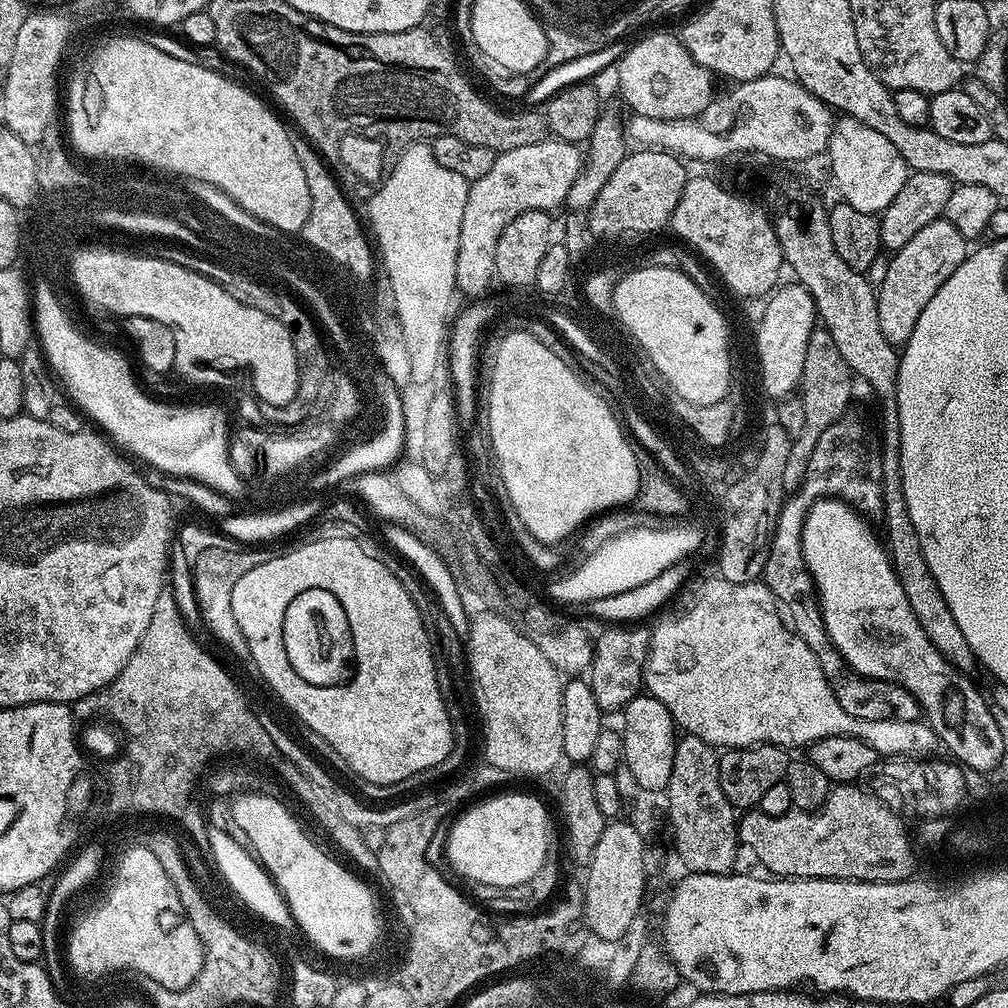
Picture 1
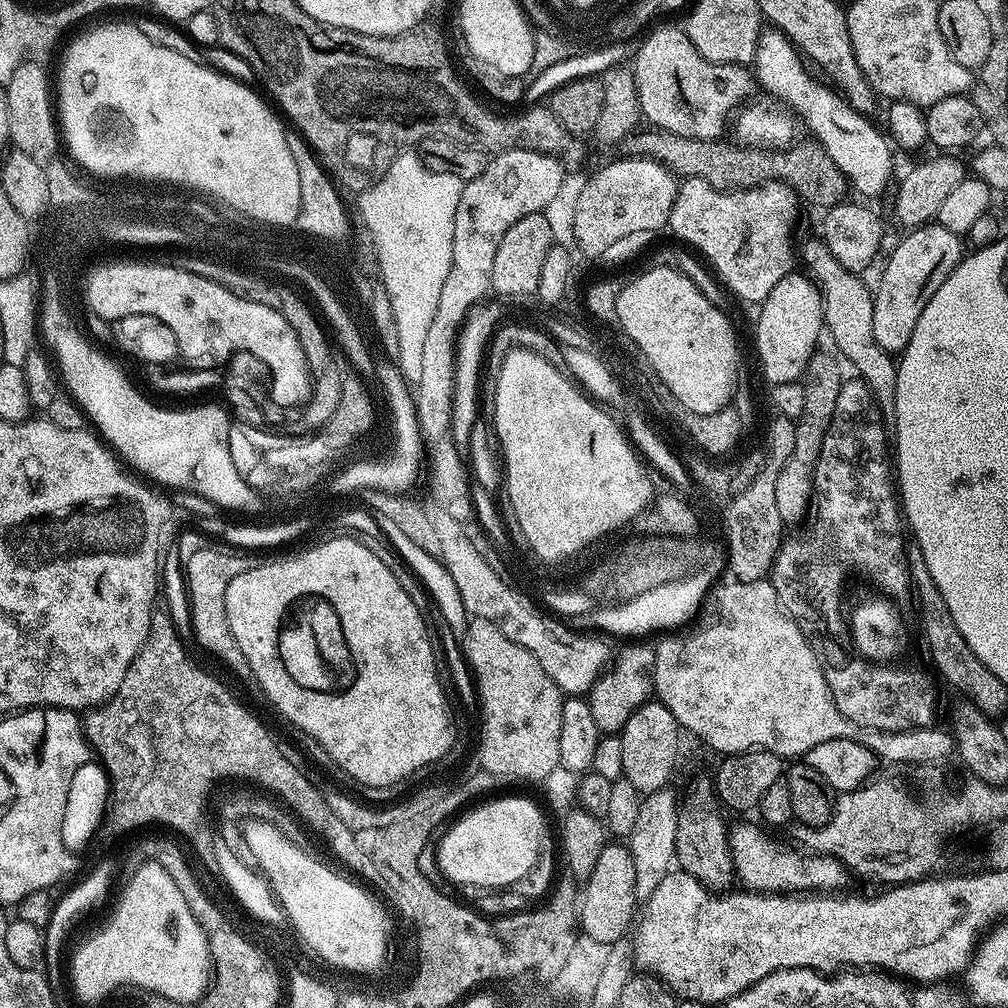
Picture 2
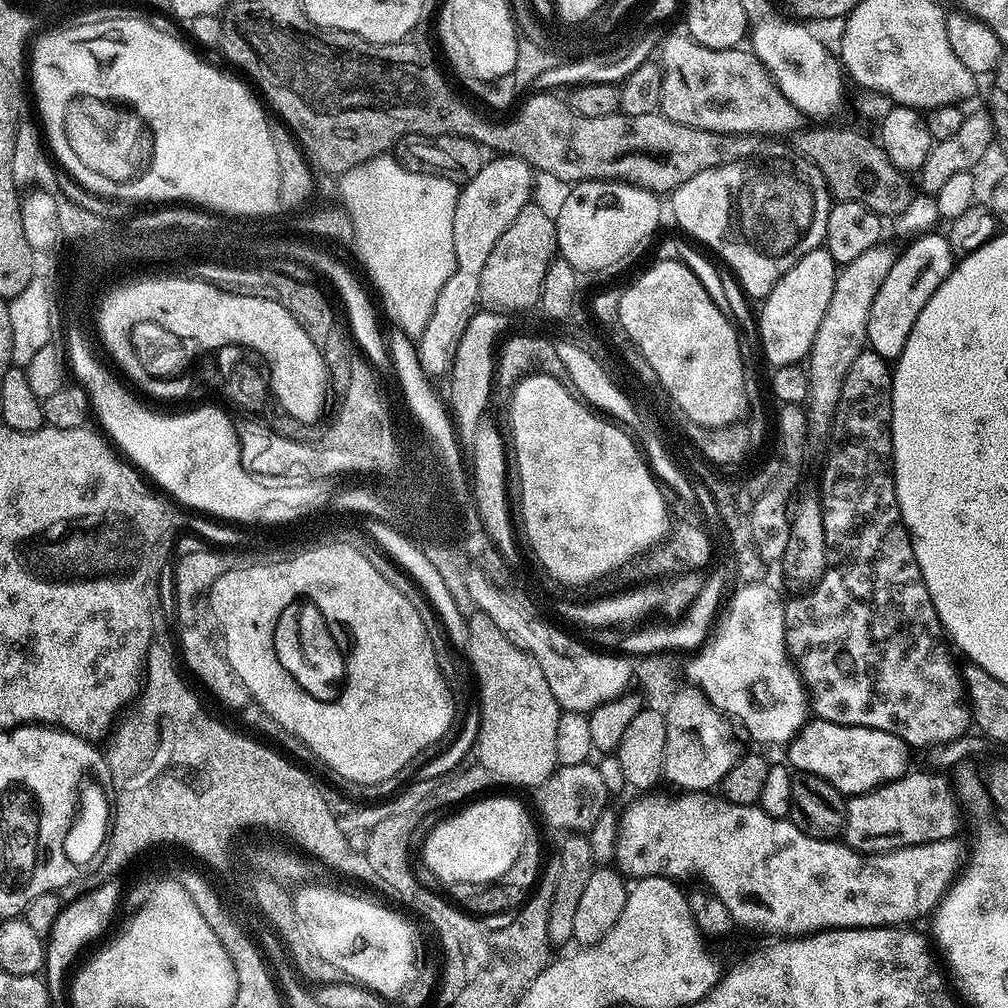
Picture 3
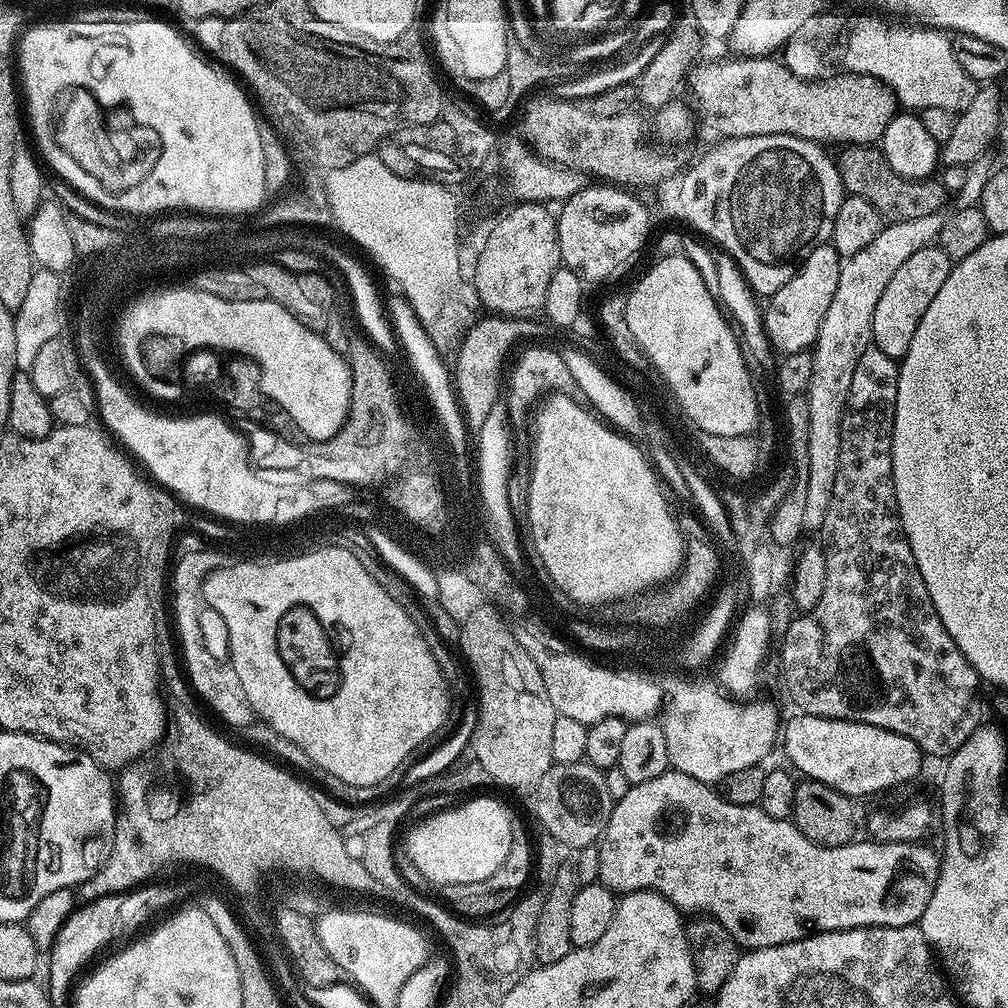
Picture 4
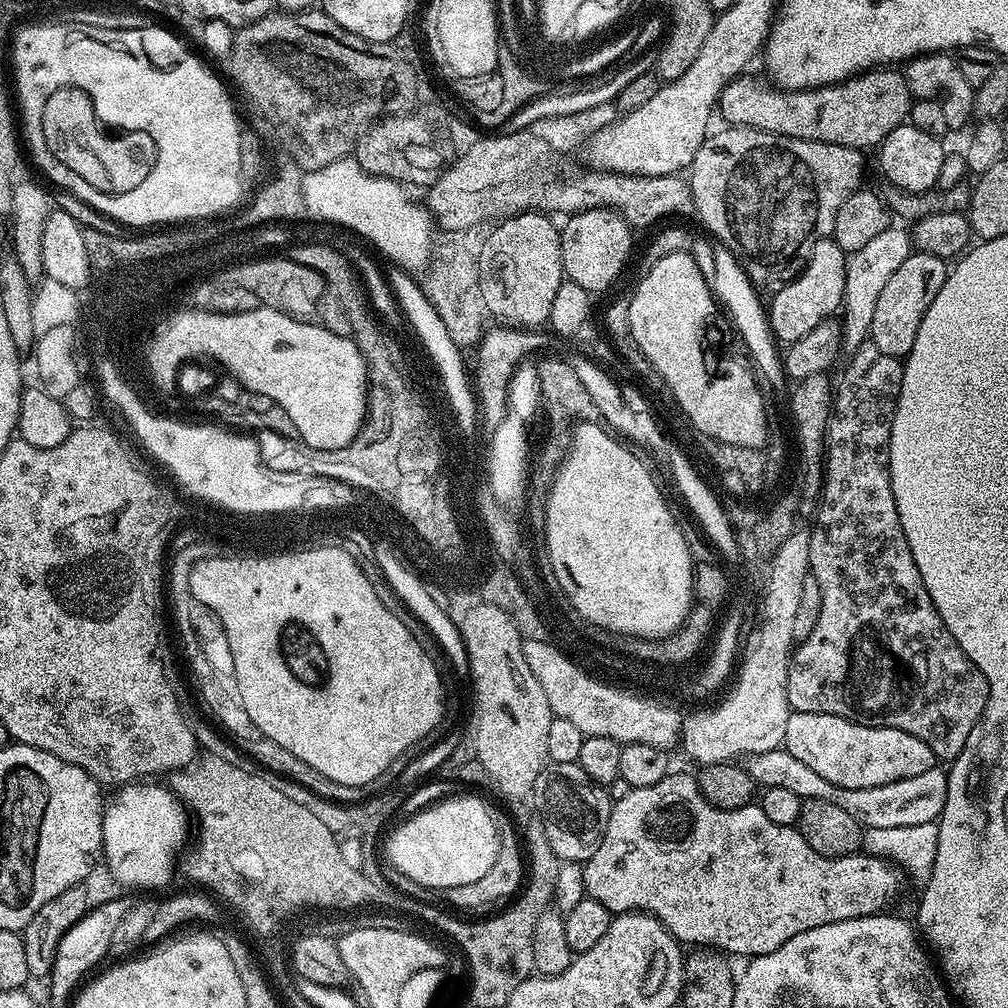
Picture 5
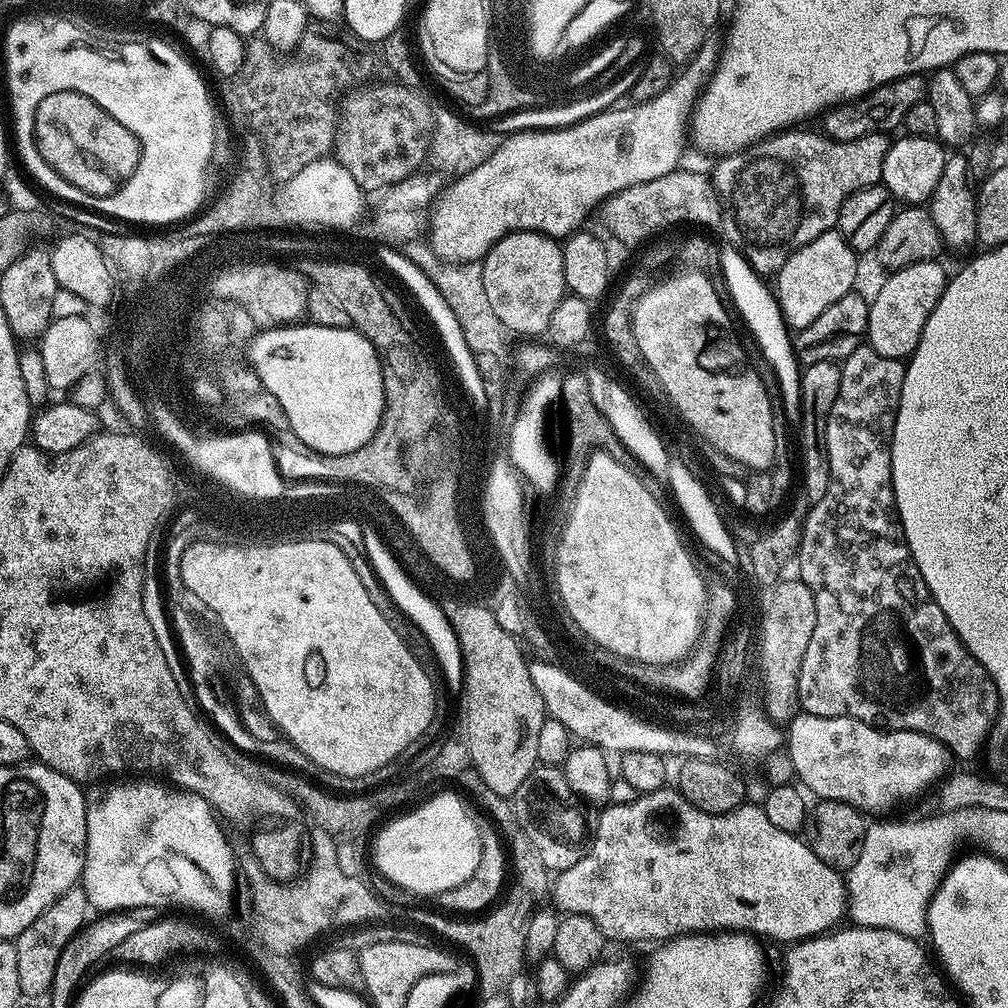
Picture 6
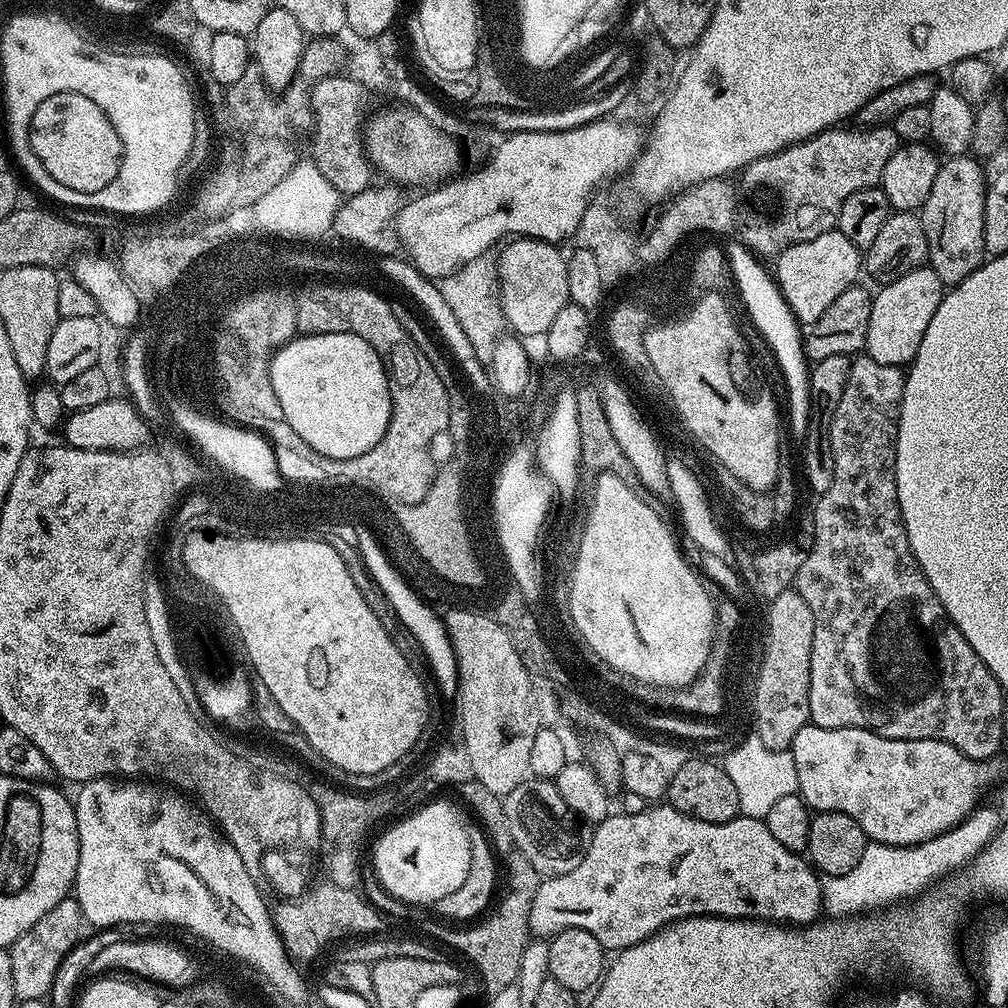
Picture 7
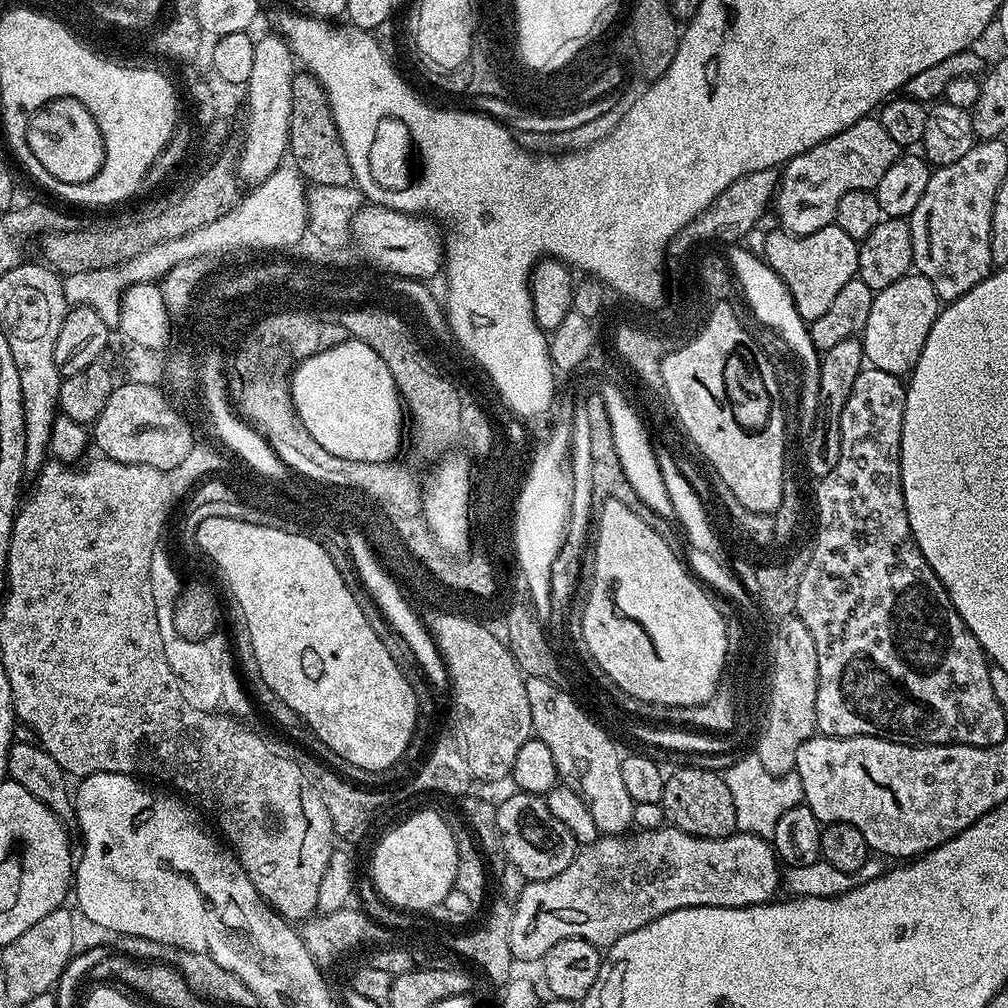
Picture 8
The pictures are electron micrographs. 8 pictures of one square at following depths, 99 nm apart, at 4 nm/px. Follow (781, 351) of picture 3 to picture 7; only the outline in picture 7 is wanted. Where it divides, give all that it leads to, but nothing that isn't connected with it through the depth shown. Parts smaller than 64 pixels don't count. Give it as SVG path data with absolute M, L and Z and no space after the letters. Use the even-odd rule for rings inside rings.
M839 230L823 232L818 238L810 238L806 242L791 244L775 257L774 279L783 294L790 310L801 325L807 326L818 322L823 312L828 309L834 298L842 294L842 290L853 287L862 276L862 252Z

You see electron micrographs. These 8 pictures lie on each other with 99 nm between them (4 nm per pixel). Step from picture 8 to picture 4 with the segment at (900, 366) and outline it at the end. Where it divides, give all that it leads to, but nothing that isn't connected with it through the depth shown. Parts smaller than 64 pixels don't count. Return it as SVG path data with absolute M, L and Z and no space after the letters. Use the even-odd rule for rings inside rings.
M938 246L923 248L918 250L918 254L910 254L910 258L906 258L906 263L890 277L882 299L874 309L874 347L895 361L907 354L914 330L918 330L918 322L922 322L922 314L926 314L930 302L934 302L938 290L942 290L942 282L946 282L953 267L954 261Z

